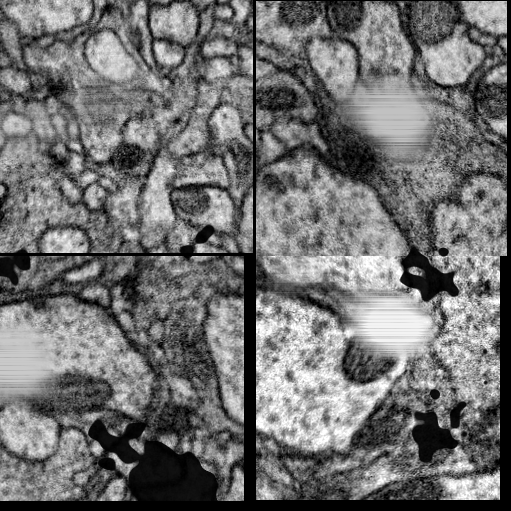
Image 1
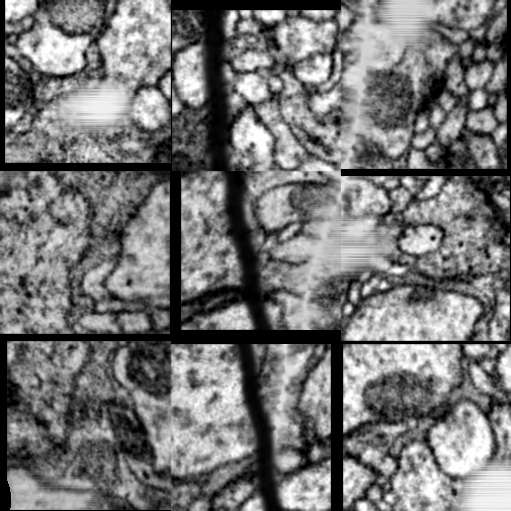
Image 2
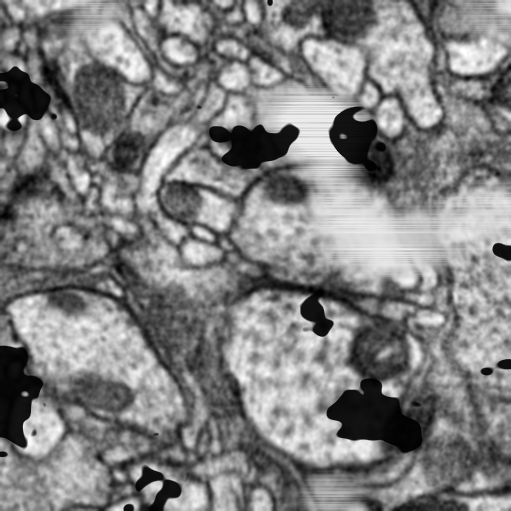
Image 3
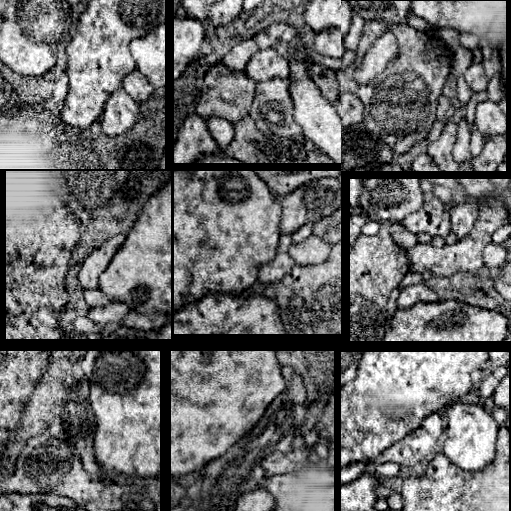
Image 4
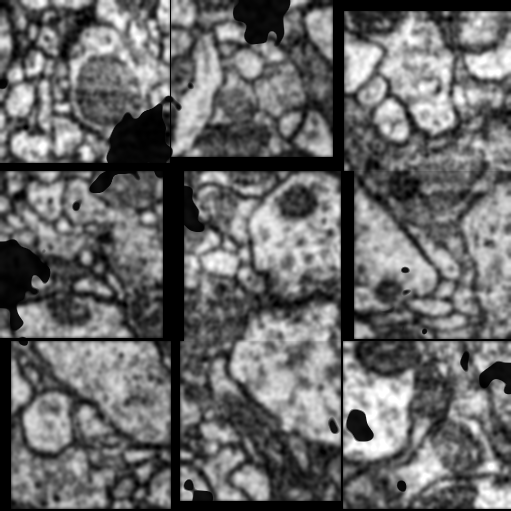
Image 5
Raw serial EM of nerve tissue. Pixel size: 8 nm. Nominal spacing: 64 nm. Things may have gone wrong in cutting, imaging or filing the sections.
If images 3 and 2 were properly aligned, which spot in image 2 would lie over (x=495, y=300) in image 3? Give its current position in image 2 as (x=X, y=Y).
(x=22, y=301)

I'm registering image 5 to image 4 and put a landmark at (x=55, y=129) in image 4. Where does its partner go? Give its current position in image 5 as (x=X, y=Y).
(x=462, y=135)

